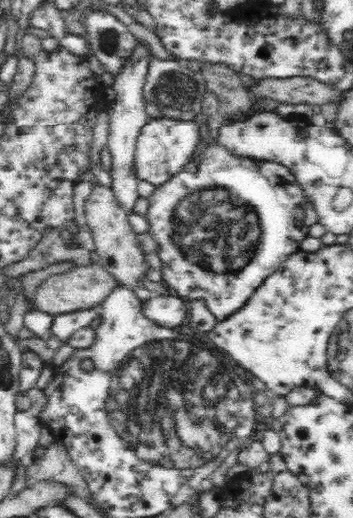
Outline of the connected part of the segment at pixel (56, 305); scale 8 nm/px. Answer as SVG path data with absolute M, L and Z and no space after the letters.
M95 259L90 266L77 266L61 274L48 277L37 288L34 306L51 315L99 307L118 282Z

